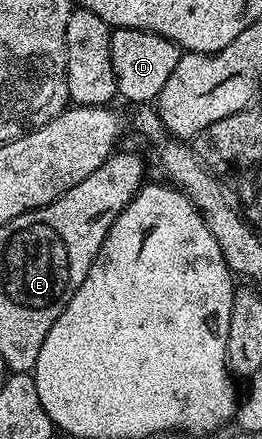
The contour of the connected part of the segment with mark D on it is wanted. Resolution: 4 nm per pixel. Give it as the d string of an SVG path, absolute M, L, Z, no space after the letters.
M135 28L113 29L110 34L110 49L118 96L131 100L131 105L134 106L157 101L160 90L164 90L164 82L168 82L172 70L176 70L176 62L180 62L183 53L183 49L168 38Z

